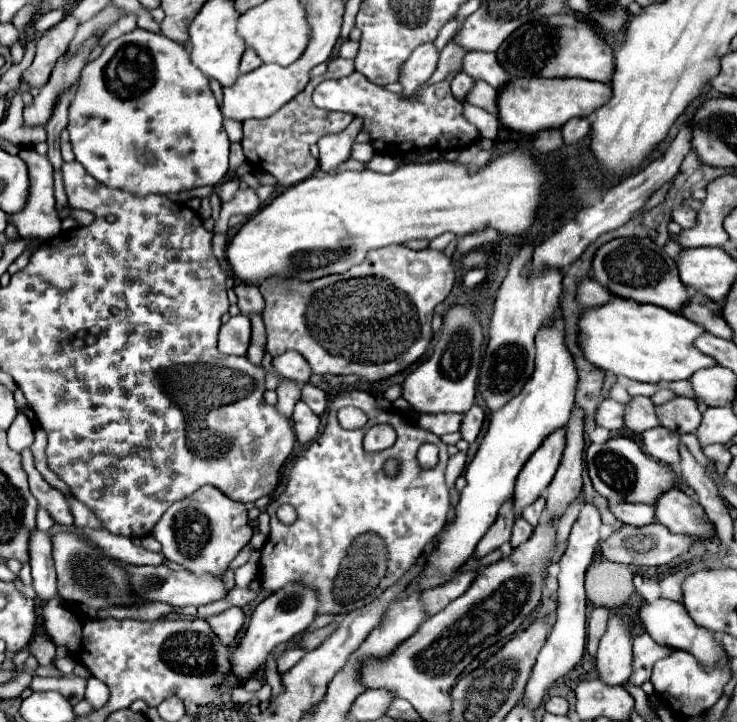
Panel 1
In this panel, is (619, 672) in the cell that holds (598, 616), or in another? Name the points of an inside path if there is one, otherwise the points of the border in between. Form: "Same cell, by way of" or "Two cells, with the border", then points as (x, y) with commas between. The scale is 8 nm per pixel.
Two cells, with the border (595, 658), (598, 652), (599, 642), (601, 641), (601, 638), (603, 637), (603, 634), (605, 633), (607, 627), (610, 611)

